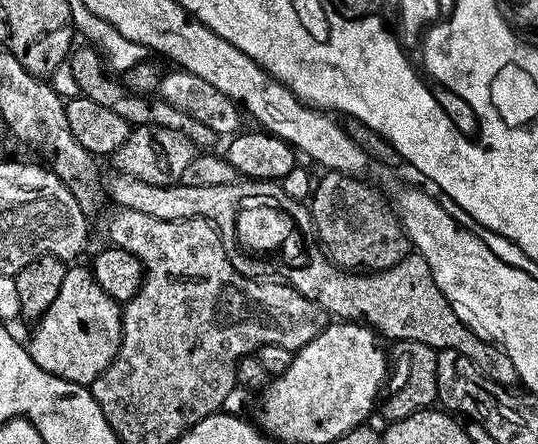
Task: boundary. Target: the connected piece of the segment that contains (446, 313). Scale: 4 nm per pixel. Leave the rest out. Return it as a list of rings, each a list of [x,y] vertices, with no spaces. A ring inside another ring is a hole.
[[[121,173],[115,176],[110,183],[107,182],[106,189],[125,210],[142,212],[157,219],[206,219],[213,223],[225,241],[233,267],[246,278],[267,276],[264,274],[272,265],[284,266],[290,274],[289,282],[312,302],[319,303],[335,320],[365,324],[383,340],[419,343],[433,347],[437,352],[464,353],[468,361],[478,366],[480,373],[500,386],[511,389],[519,386],[520,380],[516,365],[512,365],[512,357],[508,357],[493,343],[476,337],[476,333],[463,325],[434,280],[426,259],[411,257],[392,269],[377,273],[351,273],[331,263],[321,250],[317,251],[314,259],[304,257],[302,263],[294,263],[291,267],[290,255],[282,255],[282,251],[262,251],[272,249],[278,241],[276,235],[270,235],[276,231],[278,217],[270,215],[272,211],[246,211],[246,207],[269,203],[274,199],[286,203],[290,198],[279,182],[245,180],[219,188],[193,188],[185,183],[175,187],[160,187],[147,185]],[[237,236],[238,240],[235,239]]]

